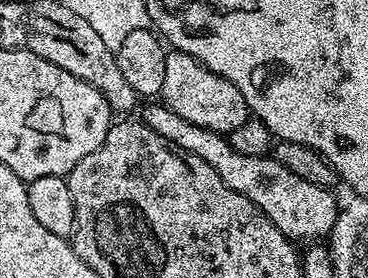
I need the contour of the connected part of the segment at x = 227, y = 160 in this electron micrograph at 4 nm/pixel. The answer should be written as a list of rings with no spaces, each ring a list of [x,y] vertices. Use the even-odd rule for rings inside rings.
[[[152,102],[142,115],[142,123],[150,126],[154,134],[162,134],[174,146],[182,146],[182,150],[190,150],[190,154],[198,154],[210,166],[214,166],[214,174],[230,186],[230,190],[241,192],[254,206],[266,214],[282,230],[282,234],[293,242],[320,242],[331,233],[336,222],[338,203],[332,197],[333,189],[314,182],[304,181],[284,165],[280,165],[271,155],[254,156],[250,152],[234,150],[227,135],[206,130],[202,126],[194,126],[194,122],[186,122],[186,118],[178,118],[163,102]]]

